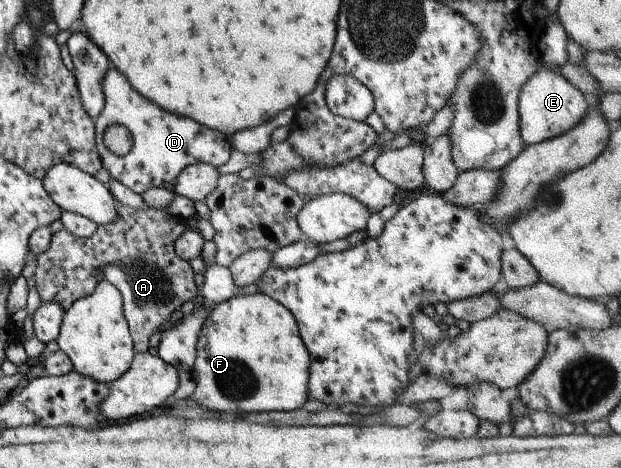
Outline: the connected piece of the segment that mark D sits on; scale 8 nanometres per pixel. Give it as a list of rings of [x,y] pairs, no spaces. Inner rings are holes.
[[[110,67],[102,79],[104,104],[93,119],[96,153],[101,158],[103,175],[121,182],[133,193],[140,194],[149,188],[172,187],[179,172],[197,162],[214,168],[223,165],[231,155],[229,137],[220,131],[209,129],[196,121],[178,116],[143,97],[130,86],[128,79],[120,71]],[[111,124],[123,125],[132,137],[130,151],[124,156],[113,155],[103,145],[104,129]]]

